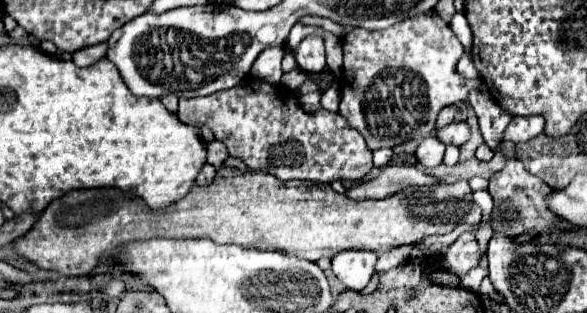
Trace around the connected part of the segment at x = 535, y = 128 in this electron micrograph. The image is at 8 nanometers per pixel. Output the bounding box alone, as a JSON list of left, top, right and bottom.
[503,115,543,143]

